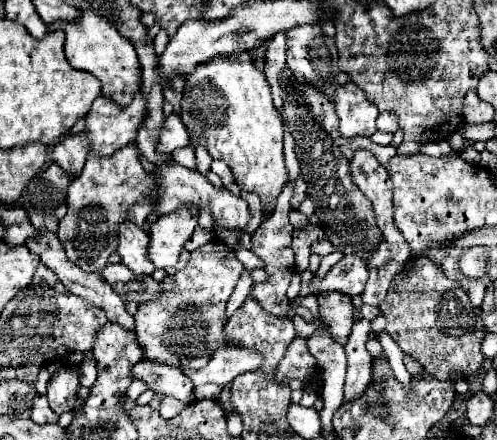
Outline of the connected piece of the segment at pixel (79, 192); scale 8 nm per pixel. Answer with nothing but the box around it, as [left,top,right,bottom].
[57,144,157,272]

